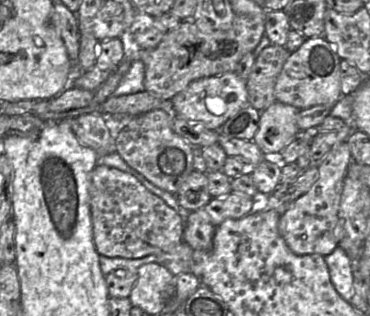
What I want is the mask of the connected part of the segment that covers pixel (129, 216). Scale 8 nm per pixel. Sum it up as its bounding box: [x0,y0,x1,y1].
[89,165,194,276]

